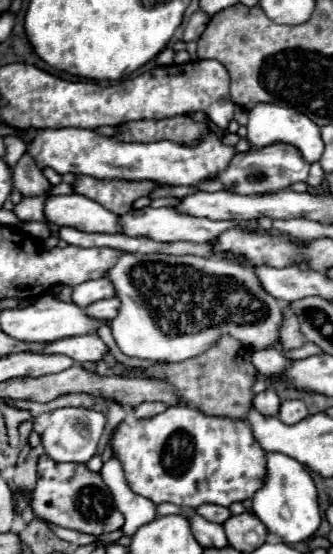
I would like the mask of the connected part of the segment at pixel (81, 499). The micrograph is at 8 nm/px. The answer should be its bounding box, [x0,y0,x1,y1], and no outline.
[32,454,122,534]

